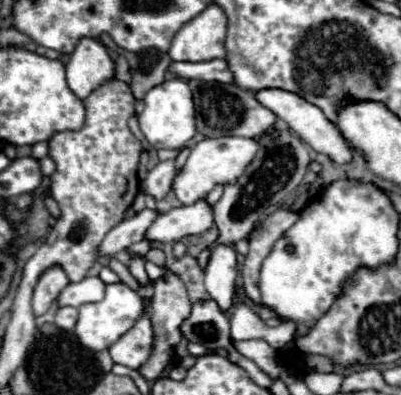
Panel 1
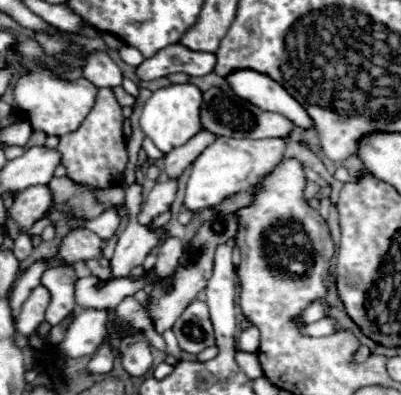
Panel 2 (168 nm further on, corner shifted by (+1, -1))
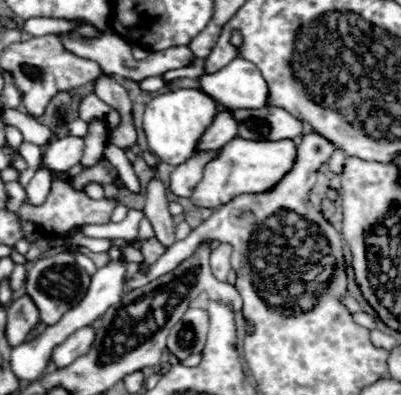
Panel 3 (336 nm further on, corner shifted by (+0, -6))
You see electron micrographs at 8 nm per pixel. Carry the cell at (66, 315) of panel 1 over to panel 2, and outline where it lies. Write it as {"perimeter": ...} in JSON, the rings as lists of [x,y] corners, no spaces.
{"perimeter":[[[58,265],[44,271],[40,281],[50,291],[50,305],[46,309],[46,321],[50,325],[60,325],[78,307],[74,301],[76,275],[72,265]]]}

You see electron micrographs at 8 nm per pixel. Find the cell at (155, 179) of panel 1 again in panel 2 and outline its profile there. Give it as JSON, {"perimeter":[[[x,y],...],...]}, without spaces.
{"perimeter":[[[200,131],[198,135],[194,135],[188,143],[184,143],[182,147],[172,149],[170,153],[164,155],[164,161],[160,165],[162,173],[168,179],[178,179],[182,175],[182,171],[204,151],[204,147],[208,147],[208,143],[212,143],[216,139],[216,135],[208,135],[208,131]]]}

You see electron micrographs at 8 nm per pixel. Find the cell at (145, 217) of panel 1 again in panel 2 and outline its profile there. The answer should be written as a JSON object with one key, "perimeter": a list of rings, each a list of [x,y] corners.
{"perimeter":[[[166,179],[162,183],[156,183],[154,189],[148,193],[146,201],[142,203],[142,209],[138,213],[138,221],[144,221],[144,225],[148,225],[160,213],[170,209],[170,205],[176,199],[176,191],[178,191],[178,179]]]}

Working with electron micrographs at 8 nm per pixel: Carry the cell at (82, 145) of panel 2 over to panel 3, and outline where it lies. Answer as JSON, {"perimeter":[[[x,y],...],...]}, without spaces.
{"perimeter":[[[103,120],[91,122],[89,134],[85,136],[85,152],[83,152],[83,158],[81,158],[81,164],[85,168],[97,164],[103,158],[103,150],[105,150],[107,140],[109,140],[109,130],[107,130],[105,122]]]}

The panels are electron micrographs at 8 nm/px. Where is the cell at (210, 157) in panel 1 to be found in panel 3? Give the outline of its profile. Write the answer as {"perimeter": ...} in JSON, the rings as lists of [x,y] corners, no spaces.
{"perimeter":[[[233,138],[221,148],[221,156],[205,166],[203,180],[197,184],[191,200],[199,208],[217,208],[239,194],[259,194],[273,190],[293,168],[297,144],[293,140],[245,140]]]}

